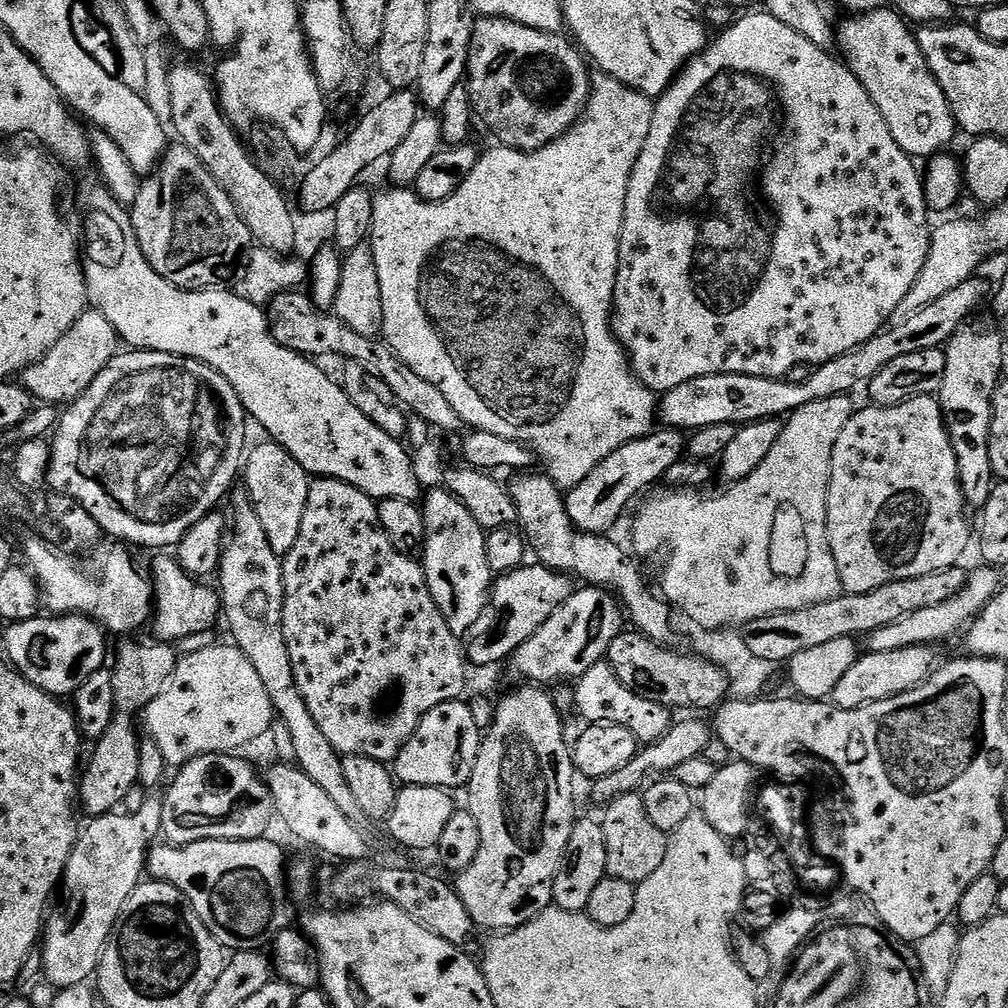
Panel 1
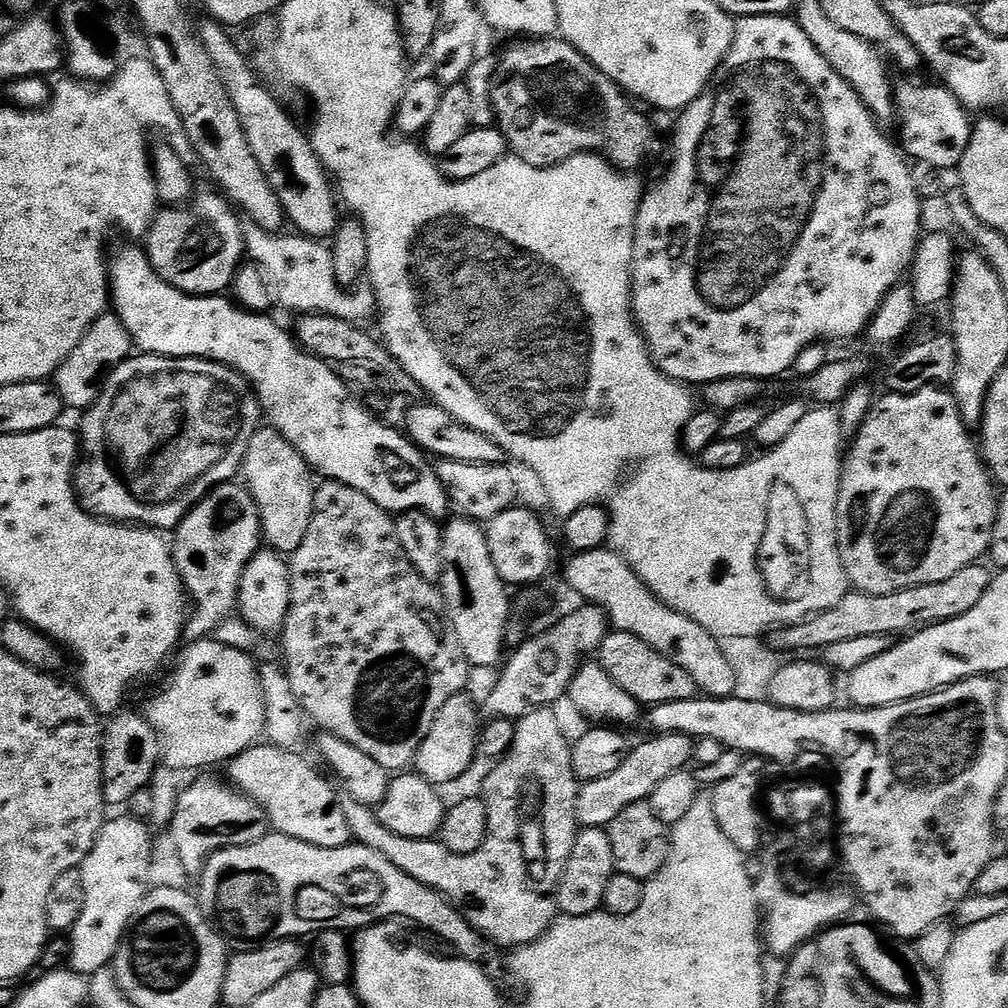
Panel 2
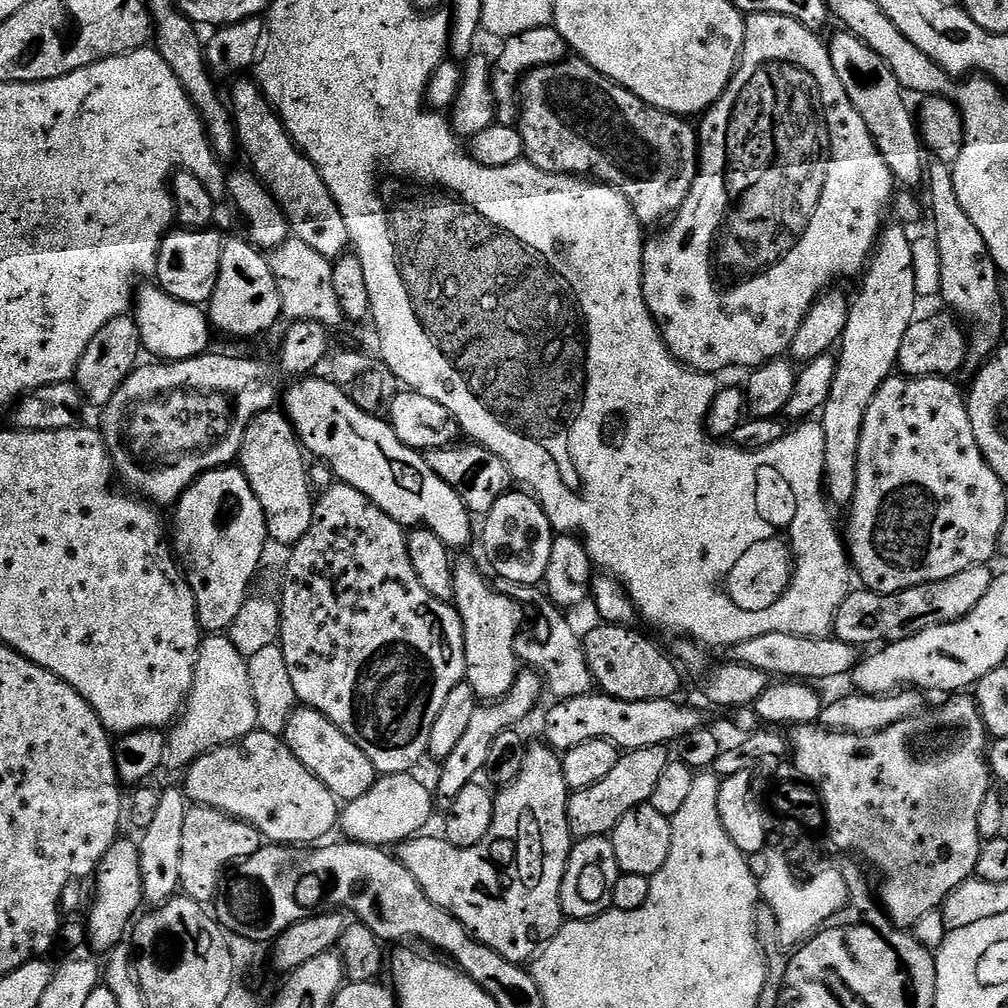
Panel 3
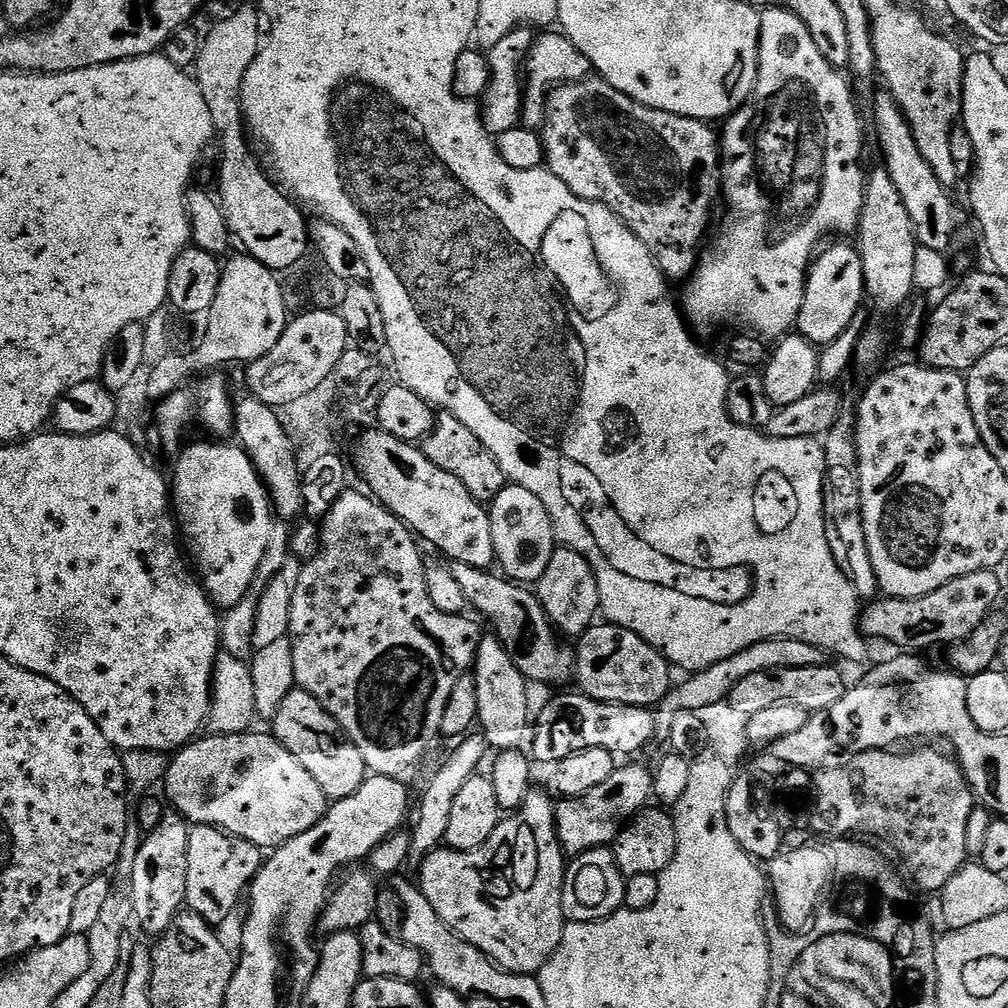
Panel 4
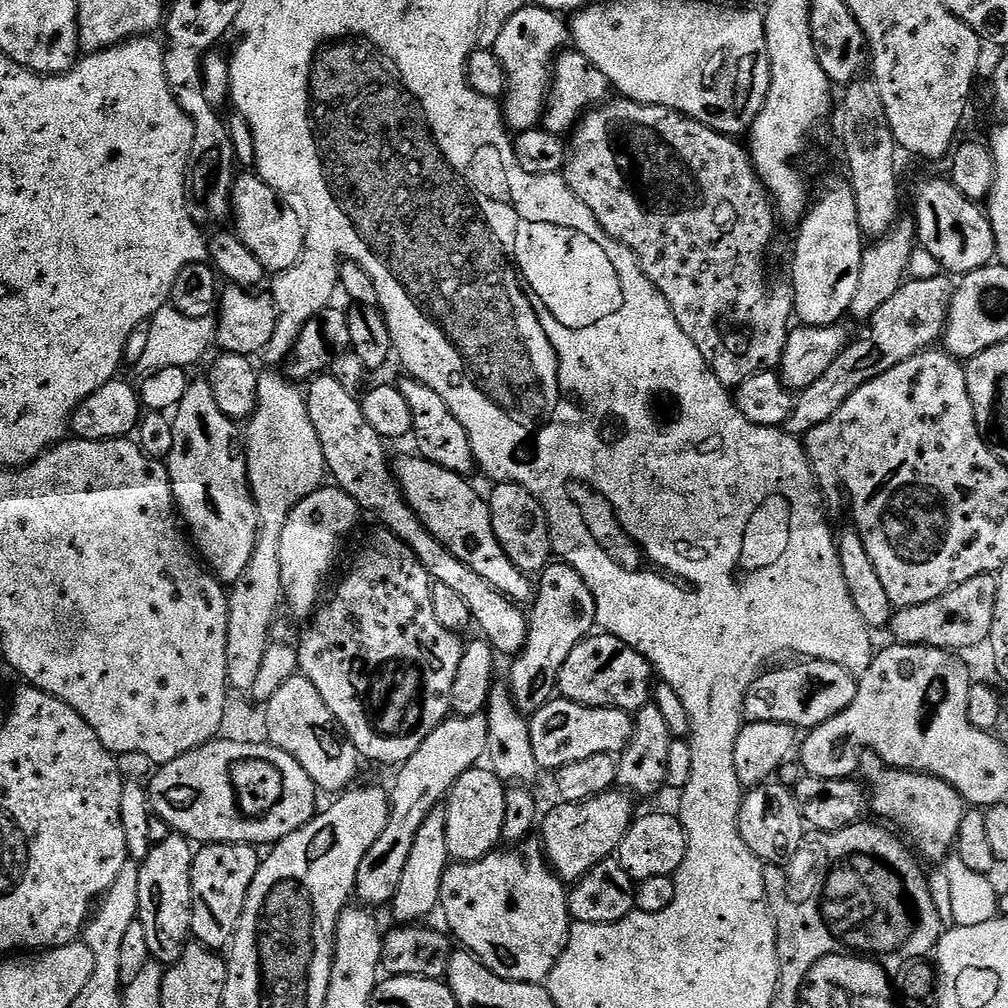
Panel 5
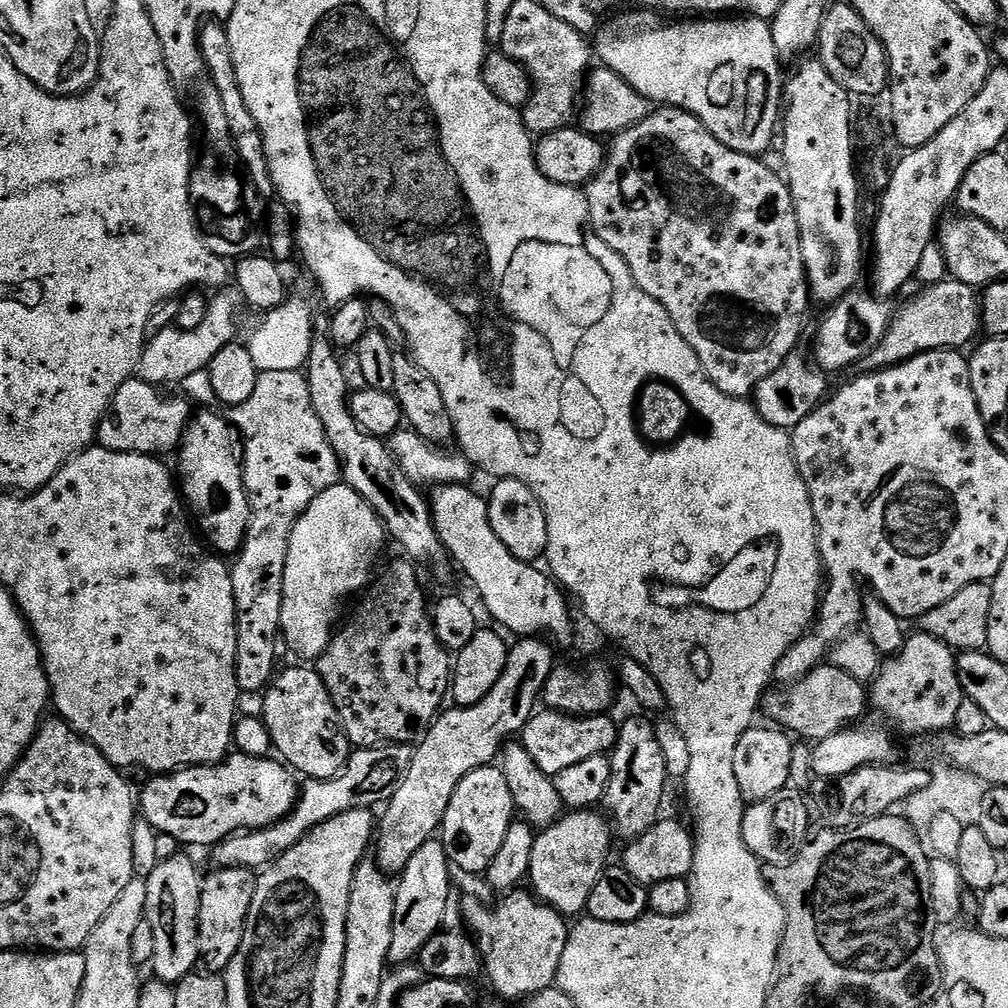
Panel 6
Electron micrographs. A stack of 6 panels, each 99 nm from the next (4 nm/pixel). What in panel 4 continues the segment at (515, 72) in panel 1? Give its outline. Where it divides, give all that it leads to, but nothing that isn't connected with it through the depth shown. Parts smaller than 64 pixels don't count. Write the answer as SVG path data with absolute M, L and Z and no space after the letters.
M589 78L579 80L573 84L559 84L550 95L544 115L544 127L539 129L540 143L544 146L544 158L549 172L553 172L562 182L566 182L574 195L591 204L605 204L619 220L629 228L631 232L650 250L652 257L656 259L656 265L664 273L669 281L683 281L696 271L698 249L705 243L704 235L708 232L708 219L716 208L716 199L719 201L722 196L722 185L720 182L720 146L717 133L712 133L707 123L703 120L686 118L678 114L670 114L666 110L651 108L645 104L639 104L634 98L622 94L614 86L610 86L603 78Z

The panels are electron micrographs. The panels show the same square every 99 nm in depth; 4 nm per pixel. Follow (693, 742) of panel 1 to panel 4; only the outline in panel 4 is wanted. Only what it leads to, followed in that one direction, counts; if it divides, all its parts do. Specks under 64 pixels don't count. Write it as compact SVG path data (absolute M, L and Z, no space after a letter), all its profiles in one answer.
M636 762L621 763L594 790L586 790L581 796L566 796L555 801L556 833L569 857L580 856L591 848L603 848L616 843L616 836L638 812L649 807L652 795L651 767L643 768Z

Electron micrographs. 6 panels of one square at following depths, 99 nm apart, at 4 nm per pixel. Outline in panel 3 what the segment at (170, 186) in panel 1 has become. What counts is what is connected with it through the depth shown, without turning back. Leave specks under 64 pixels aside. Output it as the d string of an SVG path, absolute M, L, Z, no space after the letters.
M172 230L165 236L158 262L155 283L166 294L187 304L207 305L218 282L218 266L222 258L225 237L213 230Z

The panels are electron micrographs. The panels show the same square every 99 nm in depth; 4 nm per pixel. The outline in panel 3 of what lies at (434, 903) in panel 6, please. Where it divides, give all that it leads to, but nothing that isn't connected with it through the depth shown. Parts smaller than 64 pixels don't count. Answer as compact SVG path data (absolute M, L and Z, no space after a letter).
M531 670L517 671L516 681L514 686L507 694L505 694L503 700L497 700L495 702L484 702L476 707L473 716L470 717L470 723L466 729L466 734L462 734L461 740L458 742L458 746L454 746L454 751L445 758L439 765L440 768L440 792L438 788L438 796L444 799L444 802L450 802L458 794L462 794L462 790L467 784L473 783L477 779L476 776L485 771L488 766L488 759L490 758L491 743L504 731L516 726L519 720L524 720L532 711L536 708L536 703L540 700L540 692L542 693L542 681L537 672Z

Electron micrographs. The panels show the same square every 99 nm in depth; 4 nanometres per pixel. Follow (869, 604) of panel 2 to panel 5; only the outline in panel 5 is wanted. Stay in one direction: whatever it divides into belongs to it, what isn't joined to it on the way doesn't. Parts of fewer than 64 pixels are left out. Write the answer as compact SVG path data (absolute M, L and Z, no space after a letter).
M979 576L970 578L970 582L962 582L954 586L946 594L934 598L934 602L922 602L918 606L896 608L892 613L890 625L891 639L897 644L913 644L927 648L942 648L945 650L960 650L956 648L972 648L975 644L988 644L988 636L994 626L994 606L998 598L996 576Z

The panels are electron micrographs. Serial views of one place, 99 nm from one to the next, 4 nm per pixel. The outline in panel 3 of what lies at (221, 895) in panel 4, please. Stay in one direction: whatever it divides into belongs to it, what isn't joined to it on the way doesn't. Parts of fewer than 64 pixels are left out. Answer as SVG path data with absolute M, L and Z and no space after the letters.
M189 807L183 825L179 891L202 905L211 905L221 891L225 873L261 846L262 837L254 825L243 824L241 820L213 808Z

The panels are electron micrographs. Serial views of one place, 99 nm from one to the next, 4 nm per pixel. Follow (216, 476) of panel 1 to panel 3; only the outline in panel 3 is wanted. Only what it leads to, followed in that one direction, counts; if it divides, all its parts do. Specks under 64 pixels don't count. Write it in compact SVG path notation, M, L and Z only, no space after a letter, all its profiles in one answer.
M213 354L195 356L192 360L148 362L152 363L148 365L145 363L143 366L137 367L135 372L131 372L131 374L128 375L126 382L122 382L122 386L118 386L118 394L114 394L114 398L110 398L110 402L102 410L102 416L104 416L104 425L102 425L104 441L108 447L109 454L112 456L112 467L115 475L118 477L119 483L121 480L121 482L125 484L121 484L125 489L131 490L137 497L143 498L153 505L175 505L182 493L184 493L199 476L207 472L212 472L216 468L229 467L229 465L239 457L242 438L246 434L246 426L250 426L250 422L259 412L267 412L275 409L278 401L281 399L282 384L280 388L280 384L276 381L276 376L272 373L270 365L263 364L260 360L243 360L240 356L212 355Z

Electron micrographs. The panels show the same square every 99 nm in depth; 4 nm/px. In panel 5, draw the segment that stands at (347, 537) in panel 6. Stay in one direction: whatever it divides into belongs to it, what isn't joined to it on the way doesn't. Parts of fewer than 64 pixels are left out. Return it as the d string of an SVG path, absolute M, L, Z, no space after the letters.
M321 486L314 494L302 498L294 510L290 510L290 518L286 518L286 526L282 526L282 538L278 542L278 562L282 562L282 586L286 608L292 611L296 620L311 621L322 596L324 579L332 572L336 564L336 555L340 552L340 543L356 528L356 519L362 516L362 509L342 489L335 486Z

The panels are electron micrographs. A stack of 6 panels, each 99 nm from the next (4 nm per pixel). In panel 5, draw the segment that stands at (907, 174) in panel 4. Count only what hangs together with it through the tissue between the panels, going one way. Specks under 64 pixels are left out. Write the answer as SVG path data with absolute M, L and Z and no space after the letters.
M947 179L921 182L916 192L914 227L919 247L930 250L941 269L953 277L965 276L997 259L994 230L987 211L977 201L962 195Z

